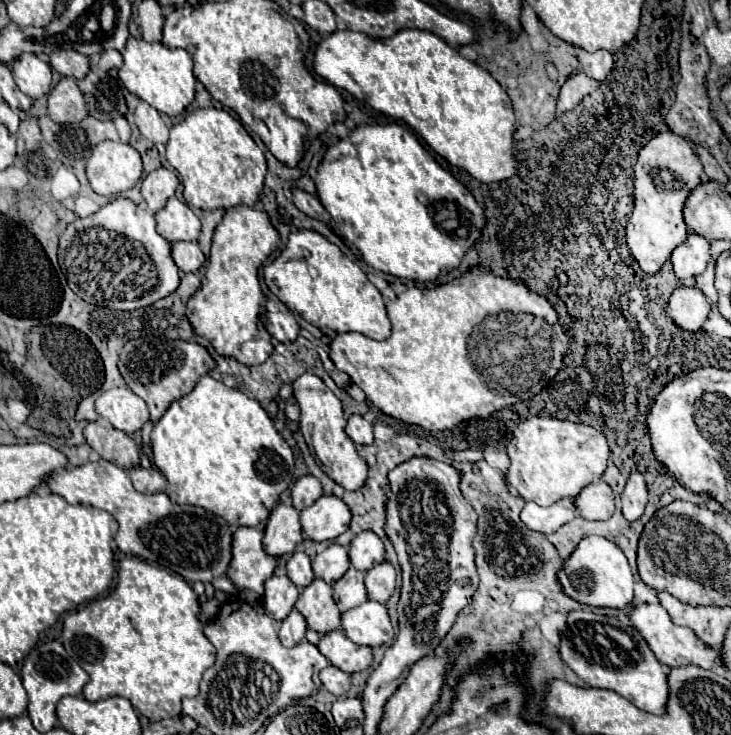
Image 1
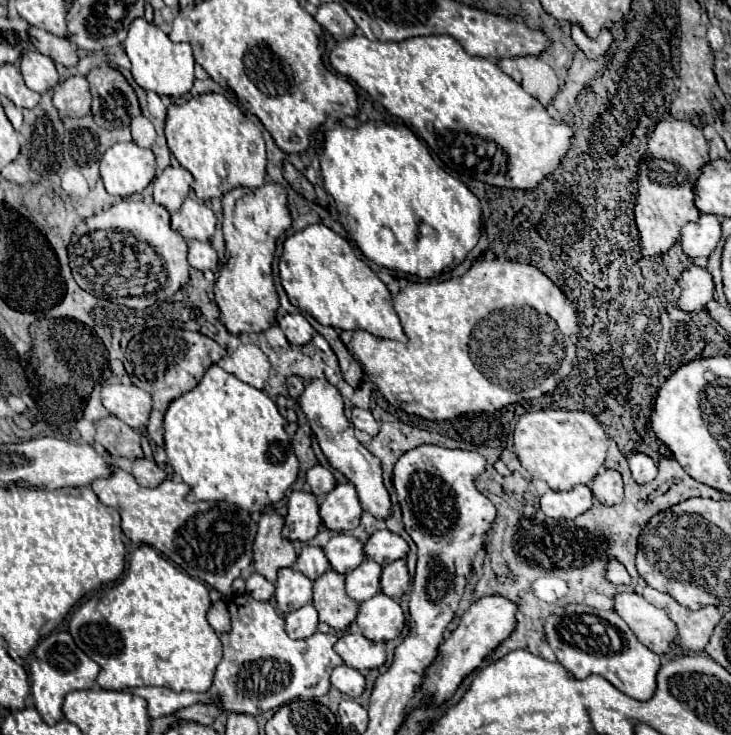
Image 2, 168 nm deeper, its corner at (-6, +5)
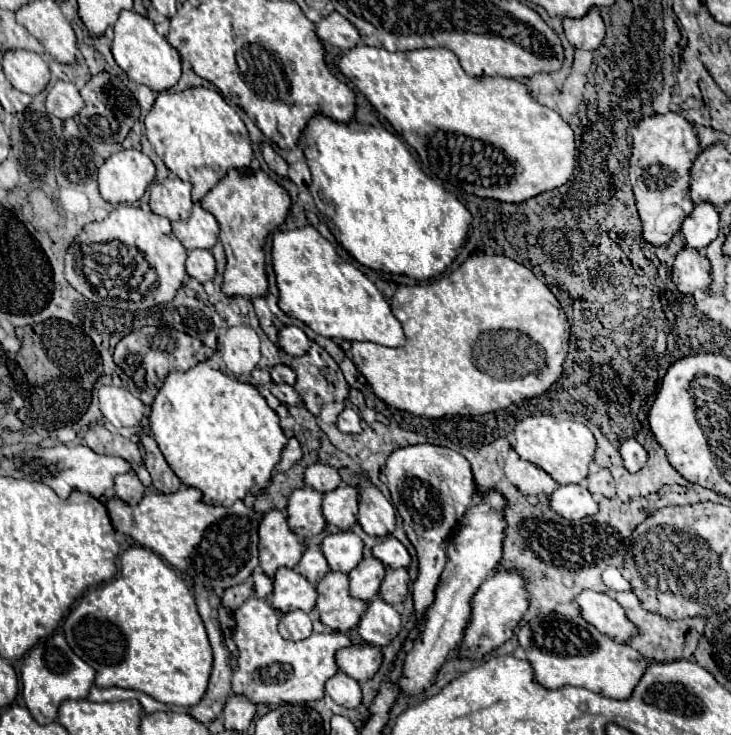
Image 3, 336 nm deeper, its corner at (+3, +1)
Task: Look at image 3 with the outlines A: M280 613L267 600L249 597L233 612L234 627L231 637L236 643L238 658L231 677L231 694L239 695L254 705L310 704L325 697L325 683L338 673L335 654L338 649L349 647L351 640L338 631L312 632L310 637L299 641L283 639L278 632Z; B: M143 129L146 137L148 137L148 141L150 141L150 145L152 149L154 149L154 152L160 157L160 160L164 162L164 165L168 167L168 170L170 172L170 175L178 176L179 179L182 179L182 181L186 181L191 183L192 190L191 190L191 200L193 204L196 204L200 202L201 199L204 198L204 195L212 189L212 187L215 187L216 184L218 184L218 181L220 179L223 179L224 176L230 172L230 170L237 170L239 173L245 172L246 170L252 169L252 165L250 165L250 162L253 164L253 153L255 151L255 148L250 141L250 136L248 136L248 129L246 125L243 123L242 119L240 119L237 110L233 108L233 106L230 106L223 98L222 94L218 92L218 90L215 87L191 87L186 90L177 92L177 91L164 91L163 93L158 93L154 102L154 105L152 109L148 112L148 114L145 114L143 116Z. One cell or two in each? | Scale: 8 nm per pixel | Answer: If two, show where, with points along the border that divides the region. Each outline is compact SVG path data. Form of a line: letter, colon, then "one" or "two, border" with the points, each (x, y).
A: one
B: one

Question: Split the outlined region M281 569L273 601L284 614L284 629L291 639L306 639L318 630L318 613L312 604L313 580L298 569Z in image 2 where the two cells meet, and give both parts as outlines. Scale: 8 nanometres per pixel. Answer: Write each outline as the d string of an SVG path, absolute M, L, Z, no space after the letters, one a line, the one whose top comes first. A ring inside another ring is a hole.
M281 569L275 585L273 601L282 614L291 613L296 609L312 603L313 580L298 569Z
M308 603L284 614L284 629L291 639L306 639L318 630L318 613L312 603Z

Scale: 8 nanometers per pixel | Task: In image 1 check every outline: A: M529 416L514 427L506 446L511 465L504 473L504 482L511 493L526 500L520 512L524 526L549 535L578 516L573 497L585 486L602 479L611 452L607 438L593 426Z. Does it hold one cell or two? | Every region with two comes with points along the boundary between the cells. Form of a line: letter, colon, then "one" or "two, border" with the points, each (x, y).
A: two, border (571, 499), (563, 497), (549, 505), (543, 506), (534, 501), (526, 501)

